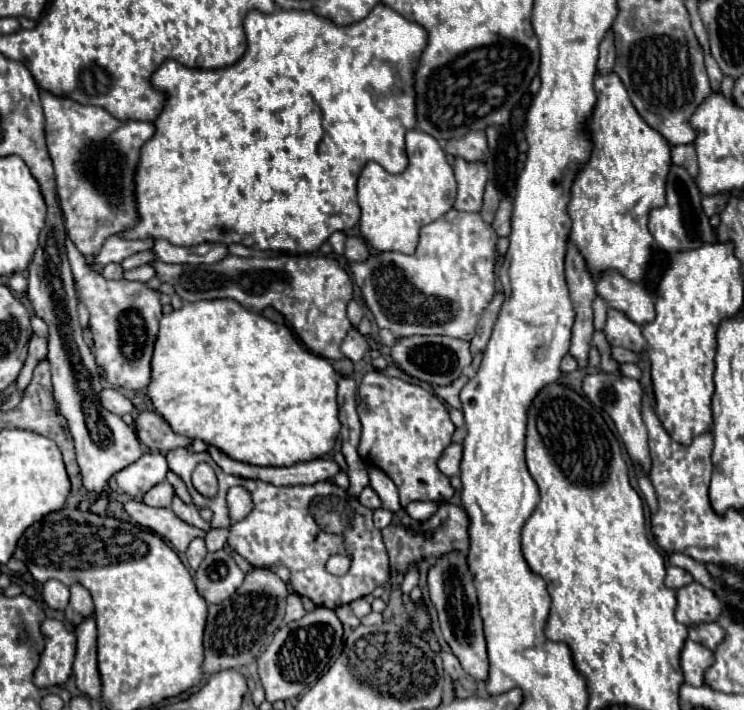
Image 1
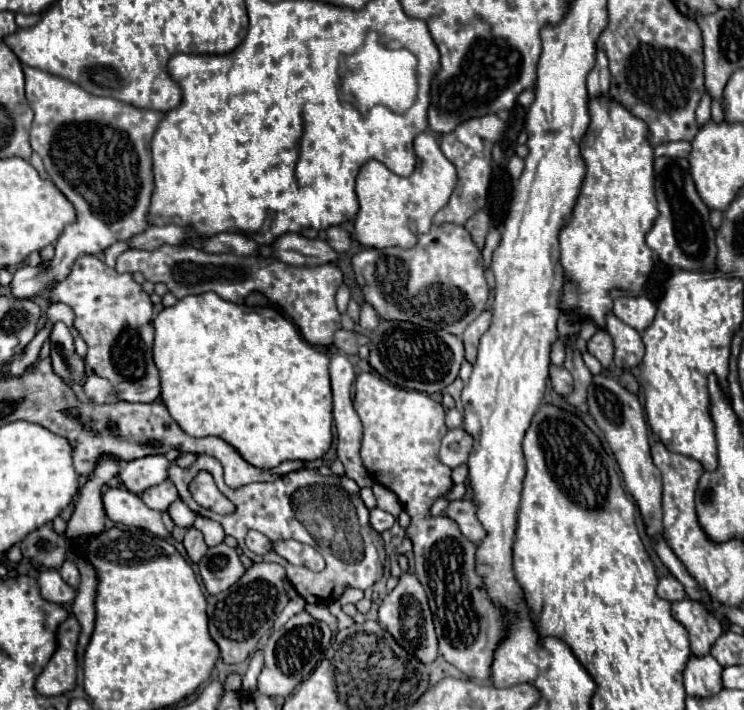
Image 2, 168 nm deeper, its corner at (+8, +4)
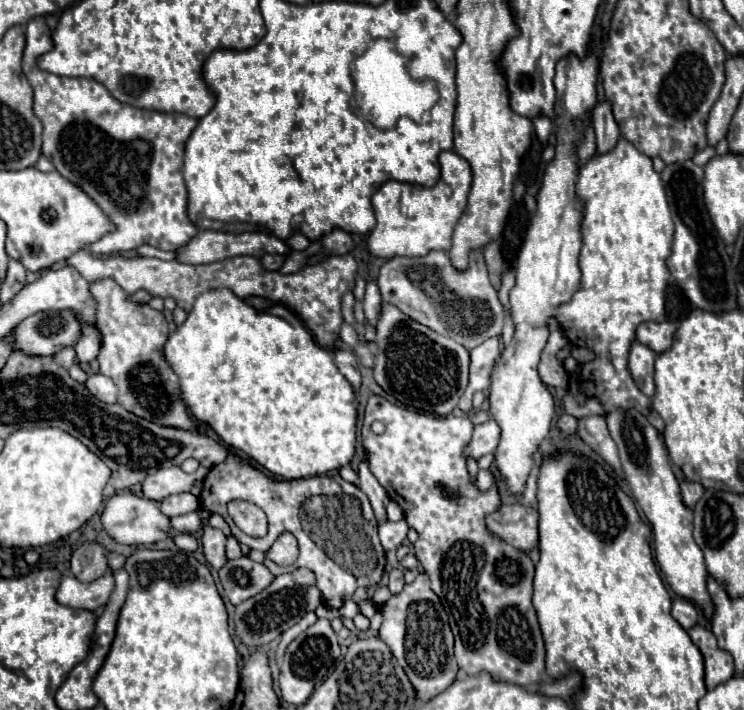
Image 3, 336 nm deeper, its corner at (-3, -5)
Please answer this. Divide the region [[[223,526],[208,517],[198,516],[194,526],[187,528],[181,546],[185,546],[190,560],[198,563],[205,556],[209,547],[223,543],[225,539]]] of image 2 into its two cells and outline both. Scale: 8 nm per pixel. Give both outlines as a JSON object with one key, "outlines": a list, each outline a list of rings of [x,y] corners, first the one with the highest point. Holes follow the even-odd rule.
{"outlines":[[[[198,516],[194,521],[194,526],[199,529],[205,538],[205,543],[209,547],[223,543],[225,539],[225,531],[223,526],[208,517]]],[[[191,526],[187,528],[184,537],[185,538],[180,545],[185,546],[184,548],[187,551],[190,560],[193,561],[194,564],[197,564],[209,550],[209,546],[205,543],[203,533],[201,533],[199,529],[196,529],[195,526]]]]}

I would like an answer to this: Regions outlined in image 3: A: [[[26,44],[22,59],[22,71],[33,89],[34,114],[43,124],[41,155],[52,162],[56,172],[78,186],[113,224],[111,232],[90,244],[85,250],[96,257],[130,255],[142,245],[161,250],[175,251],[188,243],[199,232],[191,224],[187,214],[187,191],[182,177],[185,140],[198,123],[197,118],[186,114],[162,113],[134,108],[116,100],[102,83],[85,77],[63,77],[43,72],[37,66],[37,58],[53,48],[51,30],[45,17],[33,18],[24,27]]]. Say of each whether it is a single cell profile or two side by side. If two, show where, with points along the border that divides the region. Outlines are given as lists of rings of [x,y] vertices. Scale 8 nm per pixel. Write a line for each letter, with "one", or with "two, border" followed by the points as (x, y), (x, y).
A: one

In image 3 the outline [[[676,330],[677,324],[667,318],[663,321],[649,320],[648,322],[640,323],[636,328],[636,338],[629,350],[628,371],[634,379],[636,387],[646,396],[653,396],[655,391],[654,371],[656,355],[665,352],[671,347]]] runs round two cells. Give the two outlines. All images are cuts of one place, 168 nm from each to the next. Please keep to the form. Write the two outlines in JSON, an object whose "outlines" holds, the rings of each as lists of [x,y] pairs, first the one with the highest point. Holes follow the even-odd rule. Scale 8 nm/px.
{"outlines":[[[[667,318],[663,321],[649,320],[637,326],[635,340],[649,346],[658,355],[671,347],[676,330],[677,324]]],[[[634,340],[630,346],[628,356],[628,371],[630,372],[636,387],[646,396],[653,396],[655,391],[654,371],[656,352],[649,346],[645,346],[638,340]]]]}

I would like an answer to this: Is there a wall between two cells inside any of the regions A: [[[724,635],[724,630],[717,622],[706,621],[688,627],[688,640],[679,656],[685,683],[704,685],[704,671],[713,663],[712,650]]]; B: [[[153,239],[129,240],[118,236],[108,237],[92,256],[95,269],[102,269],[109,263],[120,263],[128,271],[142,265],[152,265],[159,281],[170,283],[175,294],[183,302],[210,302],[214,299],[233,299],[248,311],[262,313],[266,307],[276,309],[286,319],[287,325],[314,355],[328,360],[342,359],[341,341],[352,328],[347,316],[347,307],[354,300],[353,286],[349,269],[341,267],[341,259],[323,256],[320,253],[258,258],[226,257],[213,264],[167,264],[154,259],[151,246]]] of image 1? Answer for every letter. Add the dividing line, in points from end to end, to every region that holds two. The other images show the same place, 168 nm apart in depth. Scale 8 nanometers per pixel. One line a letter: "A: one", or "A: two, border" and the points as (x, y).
A: two, border (688, 640), (700, 642), (711, 650)
B: two, border (149, 250), (142, 250), (131, 254), (120, 264)

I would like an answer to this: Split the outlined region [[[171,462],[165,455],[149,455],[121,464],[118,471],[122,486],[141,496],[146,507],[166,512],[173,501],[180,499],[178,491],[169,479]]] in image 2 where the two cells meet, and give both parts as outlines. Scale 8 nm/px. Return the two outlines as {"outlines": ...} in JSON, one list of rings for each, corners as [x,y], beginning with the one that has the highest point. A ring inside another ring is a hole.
{"outlines":[[[[149,455],[121,464],[118,474],[122,486],[140,495],[150,487],[164,483],[168,479],[169,468],[171,462],[165,455]]],[[[169,479],[165,480],[164,483],[160,483],[160,485],[150,487],[149,490],[145,490],[140,496],[146,507],[159,512],[166,512],[170,503],[180,499],[174,483]]]]}

